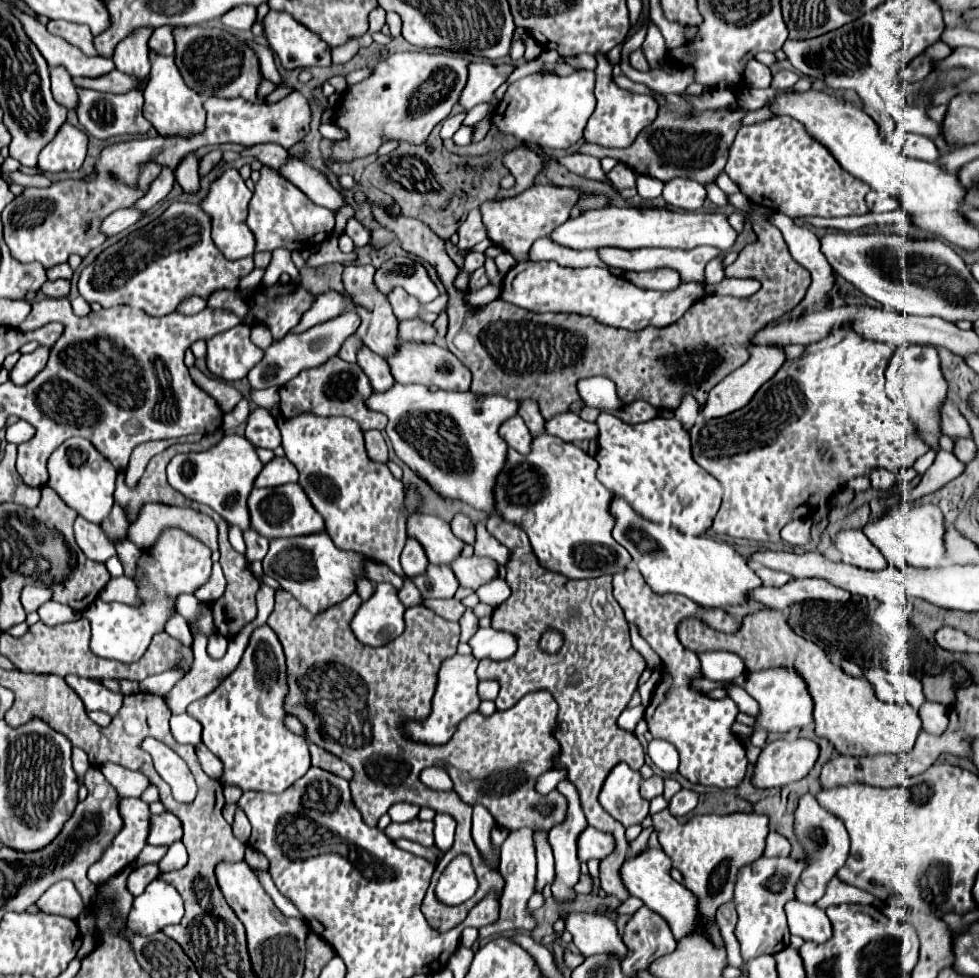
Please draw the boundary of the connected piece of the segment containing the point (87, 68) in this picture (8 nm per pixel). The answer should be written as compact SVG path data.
M11 9L19 21L23 23L25 33L29 35L29 39L37 45L37 49L41 51L41 55L45 57L45 61L49 63L49 67L55 65L63 65L71 77L99 77L105 75L107 71L115 69L113 59L107 57L87 57L79 51L79 47L67 43L65 39L59 39L55 35L51 35L43 23L39 23L37 19Z

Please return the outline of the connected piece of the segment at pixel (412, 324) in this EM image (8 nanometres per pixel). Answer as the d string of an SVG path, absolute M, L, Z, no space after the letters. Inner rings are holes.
M421 317L399 321L399 339L419 341L419 343L433 343L435 329L431 323L423 321Z

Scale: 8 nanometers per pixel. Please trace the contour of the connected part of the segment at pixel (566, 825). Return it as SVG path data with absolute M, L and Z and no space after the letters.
M561 781L555 789L567 799L567 819L549 831L549 841L553 847L555 871L557 871L551 889L557 901L567 901L575 897L573 885L581 877L581 861L577 859L577 837L579 831L587 827L587 821L581 811L579 795L573 783Z

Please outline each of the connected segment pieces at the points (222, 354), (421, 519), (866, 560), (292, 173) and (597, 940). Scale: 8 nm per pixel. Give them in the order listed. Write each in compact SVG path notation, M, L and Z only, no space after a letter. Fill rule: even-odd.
M237 325L207 341L207 369L215 377L239 381L247 377L249 369L253 369L253 363L263 359L263 351L251 343L249 333L249 327Z
M411 513L407 517L407 537L417 539L425 549L429 563L435 565L449 565L455 557L459 557L465 545L453 535L447 521L425 513Z
M839 531L833 537L833 545L841 553L841 561L847 565L855 565L861 569L883 569L887 567L881 551L863 535L863 531Z
M297 157L287 159L287 163L281 169L277 169L277 173L287 181L291 181L295 187L299 187L313 203L323 205L333 213L337 213L343 205L347 205L347 199L341 193L341 189L335 189L325 173L307 165L303 159Z
M567 913L561 915L561 919L565 921L565 929L573 935L573 943L581 955L615 953L623 957L627 953L613 919L591 913Z

